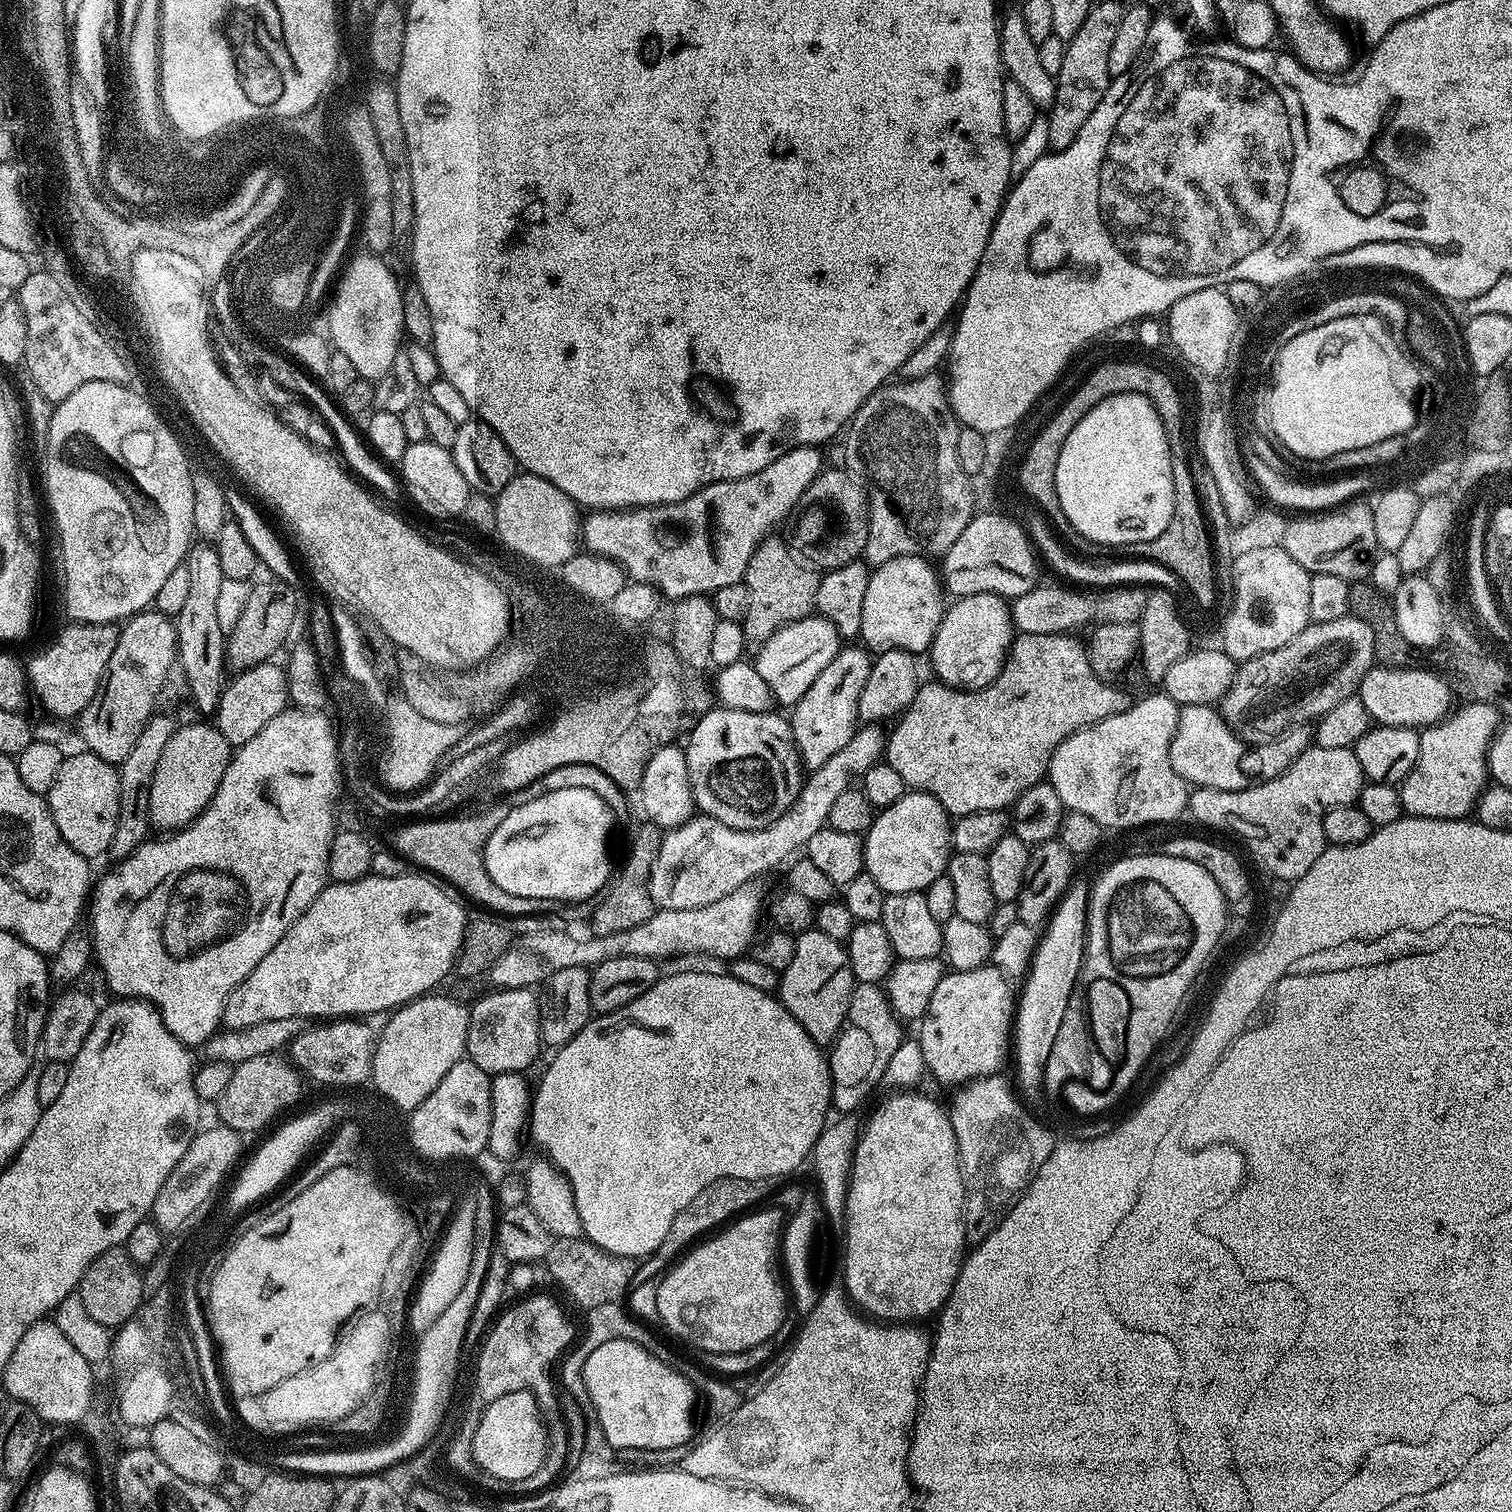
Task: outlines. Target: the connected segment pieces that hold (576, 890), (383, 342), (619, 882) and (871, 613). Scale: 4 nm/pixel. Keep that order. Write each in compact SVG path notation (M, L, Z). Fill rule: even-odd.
M579 786L553 788L552 791L542 794L538 798L527 800L525 804L517 804L509 807L507 810L509 812L505 816L503 813L497 819L496 829L492 831L487 842L482 845L484 849L484 865L494 882L494 886L502 886L502 890L506 890L506 894L514 894L527 900L563 900L565 902L571 902L571 900L584 900L587 896L594 895L593 897L595 897L609 883L608 831L611 830L612 824L614 825L614 817L611 810L606 806L606 802L602 802L602 798L598 798L598 794L594 794L594 790L590 790L587 786L580 786L580 788Z
M376 254L363 255L352 261L349 259L339 273L334 288L336 297L328 308L327 335L331 347L350 358L357 377L375 382L390 370L390 366L394 366L394 354L402 351L400 340L405 339L402 322L404 294L402 284L396 281L399 280L397 273L392 271L387 259Z
M644 822L644 825L633 834L632 845L628 848L628 857L625 858L620 873L617 876L615 873L614 879L607 885L603 895L599 897L600 905L592 912L591 931L595 935L622 934L624 930L630 930L634 926L646 923L652 916L654 905L648 883L651 867L658 858L664 835L665 833L651 822Z
M903 556L871 569L866 598L862 602L859 635L865 649L876 654L895 648L913 654L927 653L931 649L940 619L944 617L946 599L937 569L935 572L928 564L931 563L923 556Z

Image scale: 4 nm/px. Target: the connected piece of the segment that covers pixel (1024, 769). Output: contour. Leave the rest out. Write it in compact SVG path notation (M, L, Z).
M1019 633L1013 639L1012 647L1008 649L1008 656L1004 659L1004 665L998 674L998 678L994 683L987 684L985 688L961 690L959 688L950 688L948 685L939 682L931 682L932 684L928 684L928 682L921 683L920 689L914 694L914 702L910 702L907 710L895 721L895 724L897 723L896 730L887 733L886 763L894 766L894 770L898 770L902 782L909 789L925 792L934 798L938 798L941 806L948 811L949 817L955 818L966 814L974 814L978 810L1011 809L1017 798L1027 788L1041 783L1047 777L1054 750L1067 736L1074 734L1080 728L1087 728L1097 724L1100 720L1110 718L1114 714L1122 714L1122 710L1126 710L1130 703L1130 697L1126 693L1119 692L1118 689L1108 684L1110 682L1107 679L1097 676L1095 670L1090 666L1085 647L1072 639L1074 638L1066 634L1051 636L1050 634Z

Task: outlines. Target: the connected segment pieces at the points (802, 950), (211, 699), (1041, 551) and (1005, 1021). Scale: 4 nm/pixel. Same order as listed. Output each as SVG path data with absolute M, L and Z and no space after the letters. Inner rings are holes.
M815 926L795 937L794 958L780 973L778 998L794 1014L794 1018L821 1046L828 1046L840 1035L850 1010L850 994L858 981L850 970L847 947L841 941L822 934Z
M212 546L193 547L186 557L190 570L190 587L186 589L186 603L174 617L178 657L178 668L184 671L184 680L188 683L188 692L192 695L192 704L201 712L201 717L215 717L220 695L224 692L226 675L226 635L218 623L217 597L224 580L222 566L218 566L218 554Z
M1050 522L1047 524L1029 524L1026 531L1043 565L1045 562L1056 575L1066 579L1063 581L1094 590L1107 590L1111 587L1121 586L1153 586L1173 594L1181 591L1180 580L1172 571L1162 567L1161 564L1138 559L1119 560L1120 562L1104 560L1100 562L1077 558L1054 536L1056 534Z
M996 968L949 971L938 982L928 1013L919 1021L918 1039L924 1067L944 1084L963 1085L969 1080L1001 1071L1004 1055L1010 1052L1014 1027L1013 985Z

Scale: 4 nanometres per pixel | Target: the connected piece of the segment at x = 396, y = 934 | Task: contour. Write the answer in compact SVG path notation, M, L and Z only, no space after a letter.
M371 874L364 876L361 880L355 880L354 882L346 882L345 884L337 884L335 882L329 883L318 894L318 898L314 898L314 902L310 902L310 906L299 918L293 922L290 926L290 930L286 930L286 934L278 942L278 946L274 946L274 950L270 950L270 954L266 954L266 958L262 958L262 962L258 962L258 966L254 966L254 970L246 977L246 979L239 984L236 988L233 988L231 996L228 997L228 1002L224 1006L224 1014L222 1017L222 1024L225 1029L229 1028L245 1028L246 1026L254 1026L254 1022L270 1022L270 1018L307 1018L307 1016L320 1016L316 1018L368 1018L371 1012L384 1012L395 1009L401 1004L408 1004L411 1000L416 999L417 996L422 996L433 991L432 988L435 984L440 984L444 980L444 975L447 972L453 971L456 963L456 955L460 953L460 943L464 937L464 922L466 919L466 908L463 903L447 887L441 886L431 875L428 874L416 874L420 876L411 876L411 874L405 874L398 878L378 878Z

